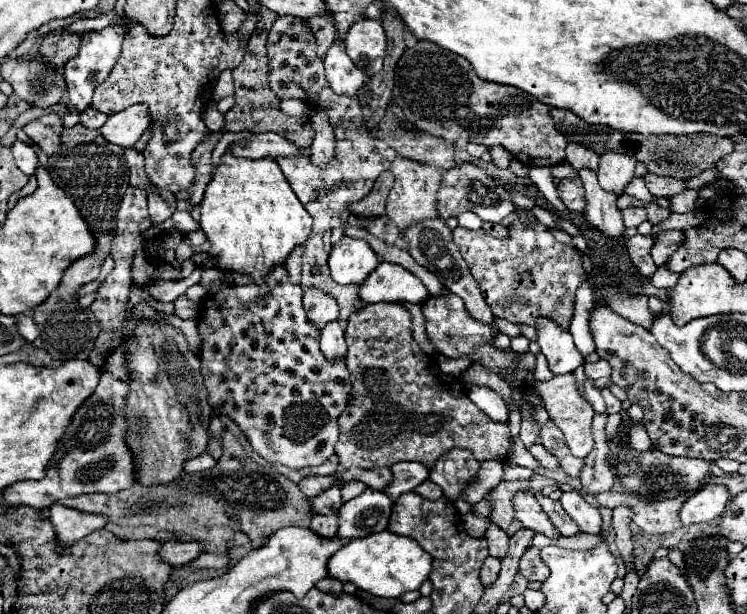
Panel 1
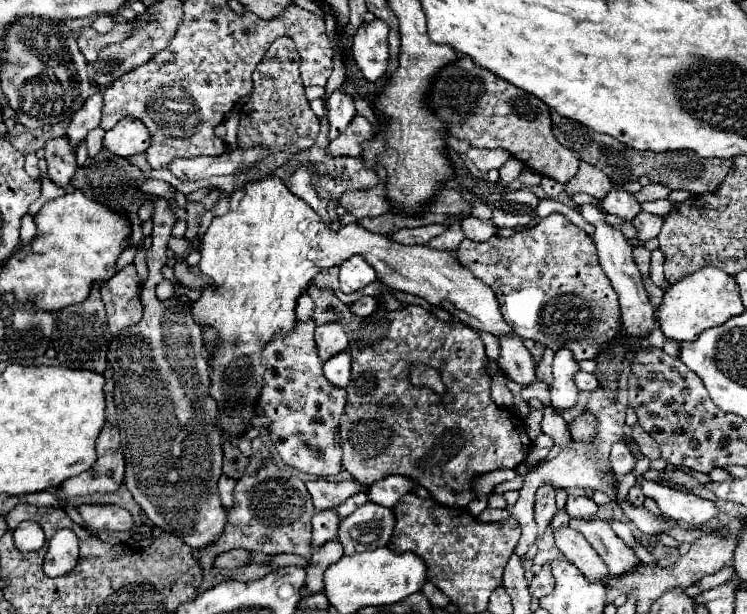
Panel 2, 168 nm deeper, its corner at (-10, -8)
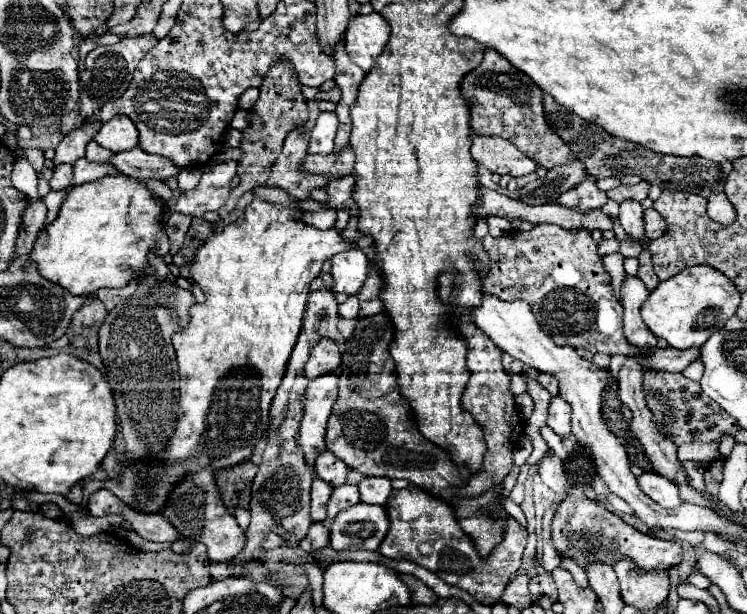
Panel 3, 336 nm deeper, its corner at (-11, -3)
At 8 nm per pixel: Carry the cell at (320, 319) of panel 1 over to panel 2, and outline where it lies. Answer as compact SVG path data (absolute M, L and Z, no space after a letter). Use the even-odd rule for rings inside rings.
M337 322L319 324L315 328L315 342L319 346L319 356L323 362L329 360L331 356L335 356L339 350L345 350L349 346L345 328L339 326Z

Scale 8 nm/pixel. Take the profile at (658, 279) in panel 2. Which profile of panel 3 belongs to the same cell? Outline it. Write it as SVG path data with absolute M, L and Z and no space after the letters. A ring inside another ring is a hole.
M644 249L644 251L640 253L638 261L640 261L640 267L638 267L636 277L640 277L640 279L644 281L646 289L650 289L650 291L652 291L652 289L656 289L656 285L658 285L658 277L656 277L654 267L652 267L652 257L650 257L650 251L648 251L648 249Z

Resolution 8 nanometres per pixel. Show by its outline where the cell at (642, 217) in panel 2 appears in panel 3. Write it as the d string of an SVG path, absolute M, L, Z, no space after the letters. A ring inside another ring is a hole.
M646 209L644 211L644 223L646 223L646 237L648 239L658 239L668 231L662 215L656 209Z

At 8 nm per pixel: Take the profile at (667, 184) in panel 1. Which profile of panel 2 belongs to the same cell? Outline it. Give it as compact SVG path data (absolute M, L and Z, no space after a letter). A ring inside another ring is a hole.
M647 184L647 186L643 186L643 188L635 194L635 198L637 198L639 202L647 202L647 200L669 198L669 194L671 194L671 190L667 190L667 186L663 186L663 184Z

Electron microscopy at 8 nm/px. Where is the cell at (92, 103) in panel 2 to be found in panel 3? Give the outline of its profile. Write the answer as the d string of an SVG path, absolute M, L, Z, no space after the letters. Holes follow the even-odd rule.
M92 121L92 123L86 123L86 125L78 125L74 131L70 131L62 141L60 145L56 147L56 155L54 155L54 165L60 165L60 163L68 163L68 165L74 165L80 157L84 157L86 153L86 145L94 139L96 131L100 129L100 121Z

